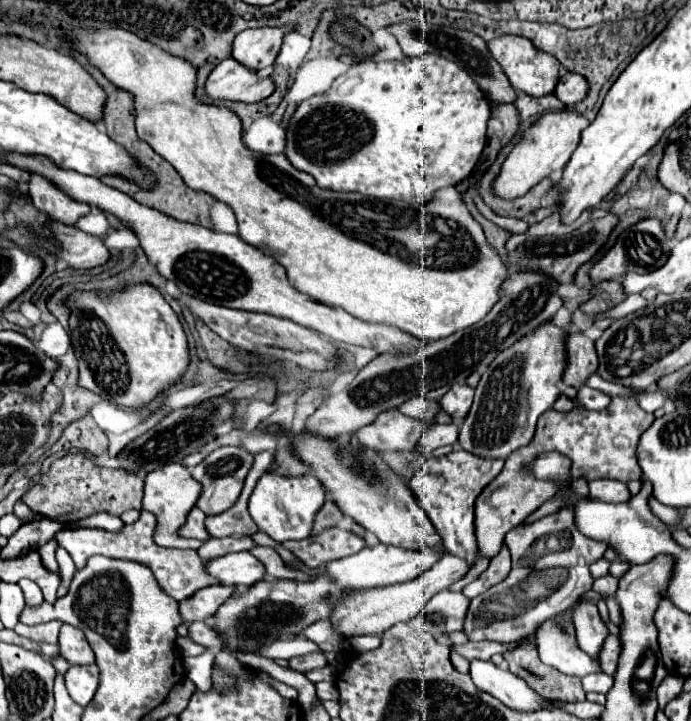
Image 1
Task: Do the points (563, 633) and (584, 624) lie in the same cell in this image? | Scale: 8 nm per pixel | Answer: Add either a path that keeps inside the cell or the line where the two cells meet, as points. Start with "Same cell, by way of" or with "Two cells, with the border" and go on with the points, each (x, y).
Two cells, with the border (570, 610), (576, 640), (581, 651), (596, 660)

